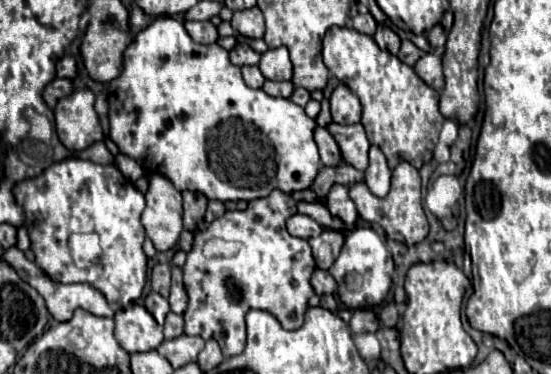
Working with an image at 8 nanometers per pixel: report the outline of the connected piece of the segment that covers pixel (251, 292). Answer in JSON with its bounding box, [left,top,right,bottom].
[183,192,315,358]

